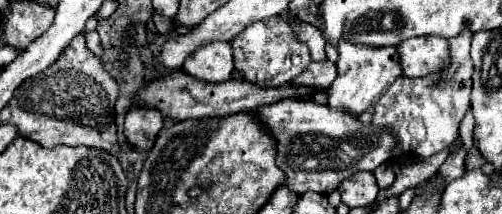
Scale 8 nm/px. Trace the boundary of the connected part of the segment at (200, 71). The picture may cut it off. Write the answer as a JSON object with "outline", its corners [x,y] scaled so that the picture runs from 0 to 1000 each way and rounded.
{"outline":[[[424,192],[404,220],[396,220],[388,248],[380,248],[369,294],[365,332],[396,379],[412,388],[440,388],[456,379],[464,350],[464,248],[460,201]]]}

